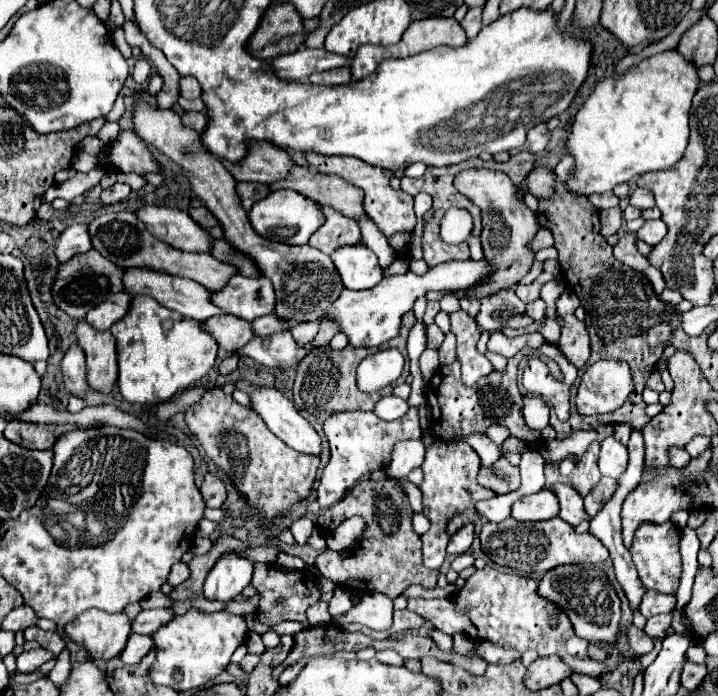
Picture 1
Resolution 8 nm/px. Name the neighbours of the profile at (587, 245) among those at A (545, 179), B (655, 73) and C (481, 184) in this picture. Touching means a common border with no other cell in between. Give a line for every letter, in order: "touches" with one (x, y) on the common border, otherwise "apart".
A: touches (552, 193)
B: touches (574, 194)
C: touches (539, 220)

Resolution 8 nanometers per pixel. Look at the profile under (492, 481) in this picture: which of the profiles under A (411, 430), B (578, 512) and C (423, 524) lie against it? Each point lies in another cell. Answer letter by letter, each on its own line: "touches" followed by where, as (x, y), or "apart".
A: apart
B: apart
C: apart

